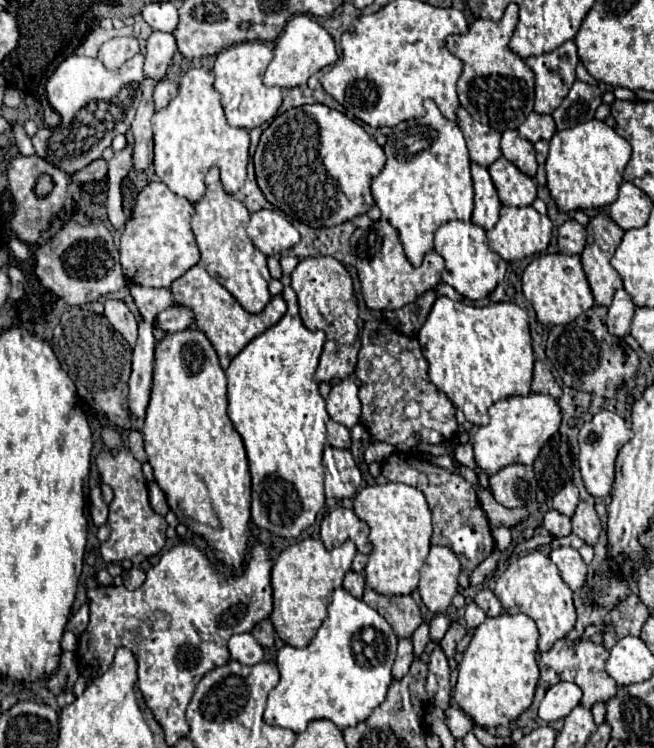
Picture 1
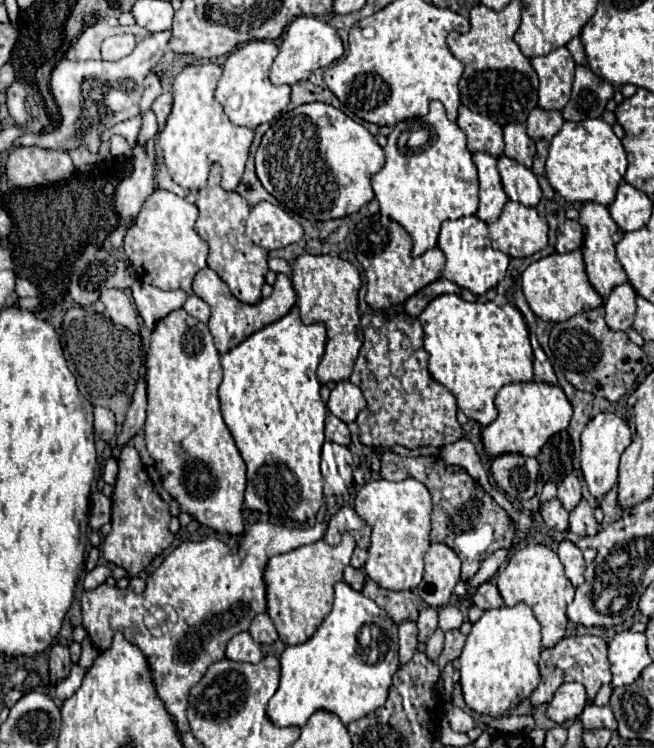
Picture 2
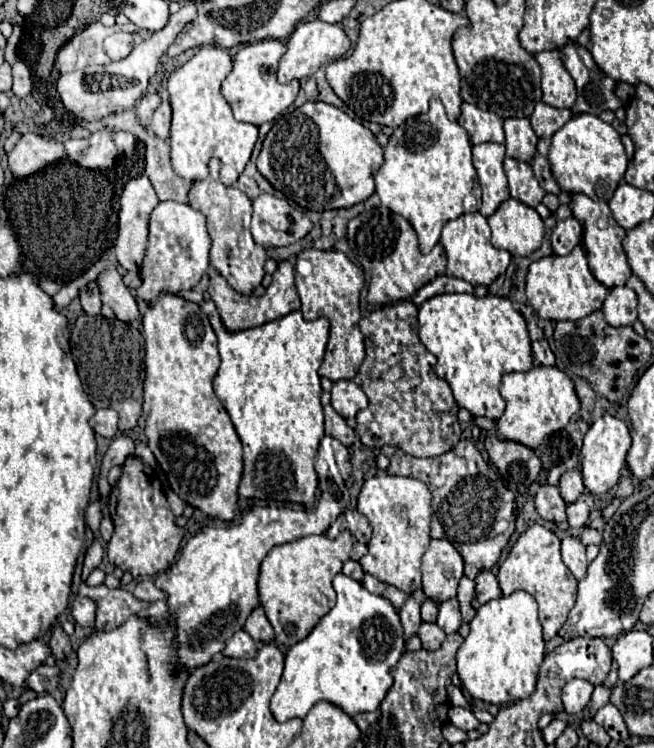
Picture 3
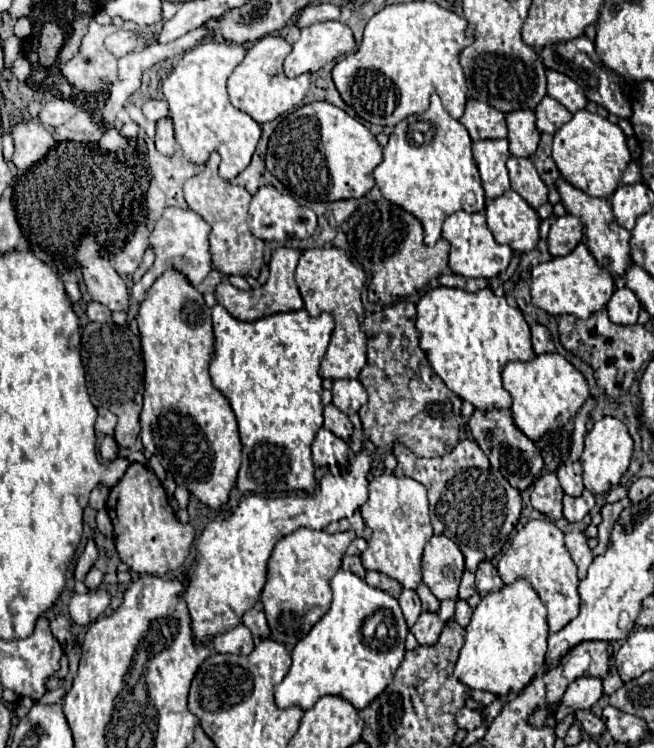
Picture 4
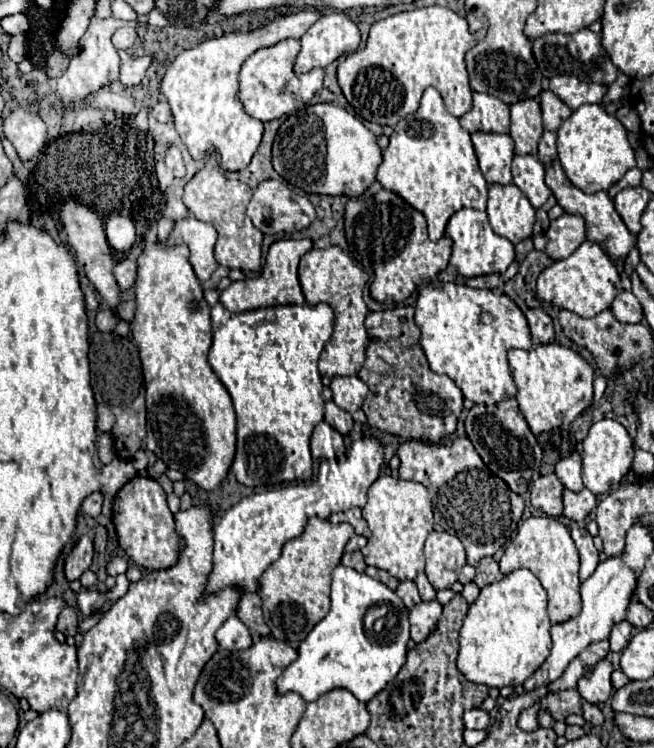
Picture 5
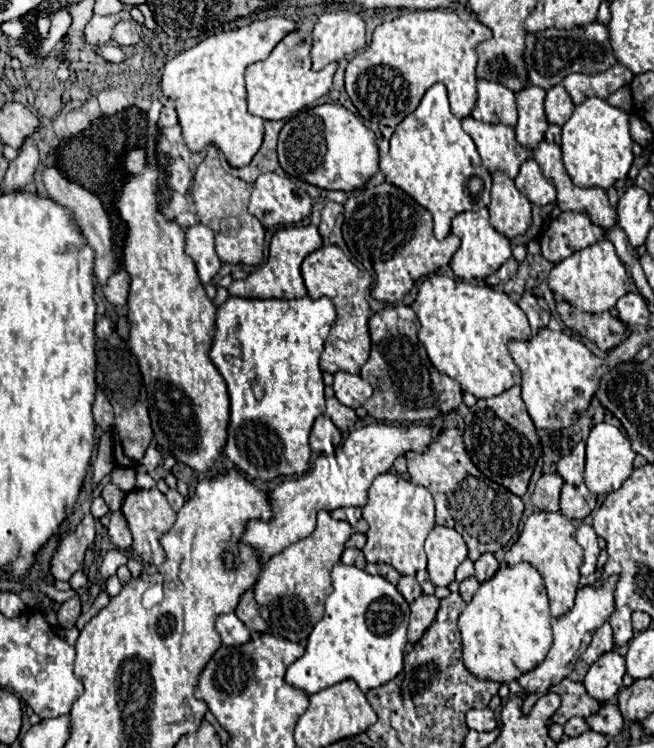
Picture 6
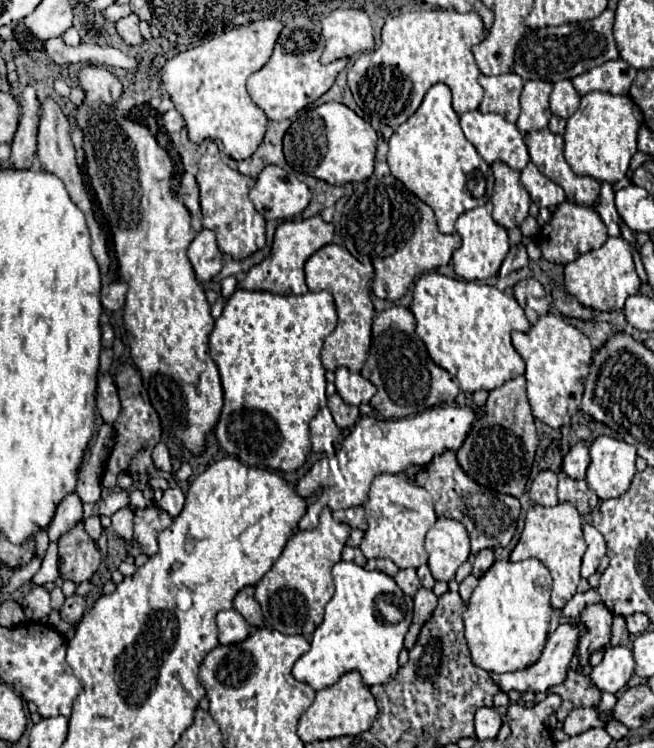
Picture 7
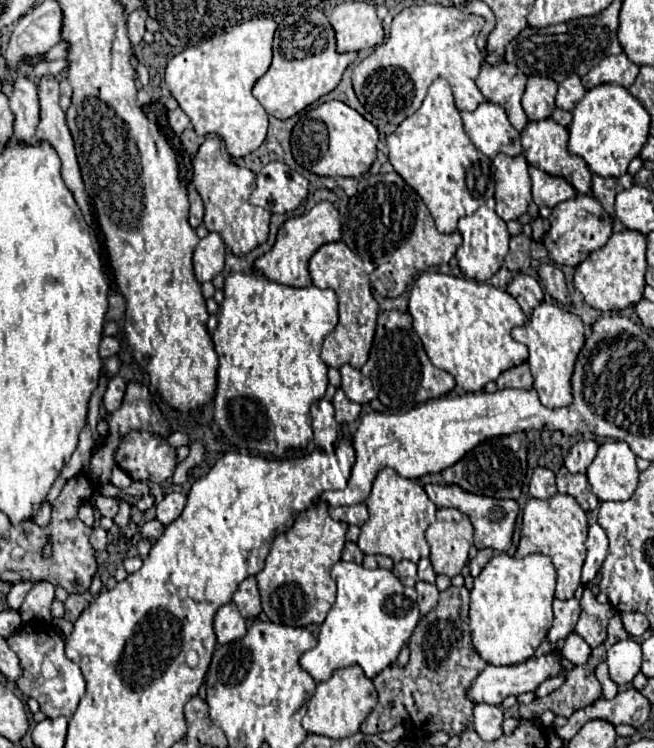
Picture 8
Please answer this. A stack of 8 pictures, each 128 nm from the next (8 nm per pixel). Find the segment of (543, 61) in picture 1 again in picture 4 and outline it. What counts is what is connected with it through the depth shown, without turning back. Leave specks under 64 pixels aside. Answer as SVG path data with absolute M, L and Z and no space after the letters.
M546 70L546 78L548 78L548 96L558 100L572 114L586 106L586 96L584 92L580 92L580 86L572 78L556 70Z

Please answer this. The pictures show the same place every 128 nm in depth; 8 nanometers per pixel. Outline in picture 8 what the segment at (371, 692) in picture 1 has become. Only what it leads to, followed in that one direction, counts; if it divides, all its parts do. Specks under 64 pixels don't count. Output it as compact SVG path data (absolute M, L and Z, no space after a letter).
M340 560L330 574L338 584L338 596L320 626L318 644L302 654L300 666L316 682L324 682L334 670L358 664L372 680L386 666L396 662L400 648L408 642L420 620L416 590L400 584L390 570L368 570L356 562Z

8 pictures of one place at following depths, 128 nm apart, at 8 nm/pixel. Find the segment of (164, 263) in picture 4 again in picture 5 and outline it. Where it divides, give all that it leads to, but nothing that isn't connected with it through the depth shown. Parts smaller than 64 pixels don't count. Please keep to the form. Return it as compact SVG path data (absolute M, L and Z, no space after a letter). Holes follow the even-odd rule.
M194 216L174 220L174 228L166 240L168 246L174 244L186 244L190 248L190 264L198 276L200 282L206 282L212 272L218 268L218 262L214 260L214 242L216 242L216 230L212 224L206 224ZM124 300L118 308L116 308L116 312L118 312L118 316L122 318L122 320L132 320L132 316L134 316L134 310L136 310L136 302L134 300Z

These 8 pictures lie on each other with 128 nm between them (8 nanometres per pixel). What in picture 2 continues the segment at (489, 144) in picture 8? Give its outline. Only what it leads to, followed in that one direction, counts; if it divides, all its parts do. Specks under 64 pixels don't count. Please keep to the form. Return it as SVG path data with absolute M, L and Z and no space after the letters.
M478 152L474 154L474 164L480 180L480 206L476 216L482 222L492 224L498 220L508 196L504 196L500 174L496 172L496 158L488 156L486 152Z

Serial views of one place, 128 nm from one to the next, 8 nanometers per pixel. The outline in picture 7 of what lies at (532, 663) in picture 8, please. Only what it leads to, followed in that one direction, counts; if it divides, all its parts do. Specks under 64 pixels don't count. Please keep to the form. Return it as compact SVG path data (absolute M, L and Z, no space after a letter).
M566 622L566 624L560 624L550 636L548 636L548 642L546 642L546 648L542 652L542 658L524 668L524 670L518 670L518 672L510 672L510 674L490 674L492 680L496 680L496 684L500 684L500 690L502 692L508 692L508 690L518 690L518 692L524 692L524 690L530 690L530 692L548 692L552 686L558 686L566 680L566 672L570 668L570 660L574 658L574 652L578 648L578 638L582 634L586 634L586 626L578 624L578 622Z

